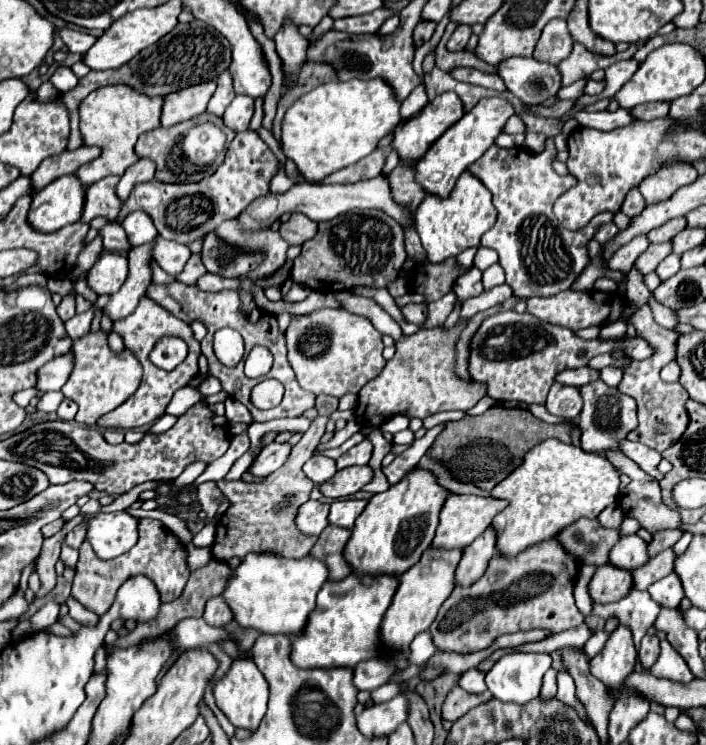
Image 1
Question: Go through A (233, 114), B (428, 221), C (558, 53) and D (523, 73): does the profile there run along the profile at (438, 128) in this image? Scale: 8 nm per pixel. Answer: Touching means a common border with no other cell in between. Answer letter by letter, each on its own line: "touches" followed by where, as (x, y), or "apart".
A: apart
B: apart
C: apart
D: apart

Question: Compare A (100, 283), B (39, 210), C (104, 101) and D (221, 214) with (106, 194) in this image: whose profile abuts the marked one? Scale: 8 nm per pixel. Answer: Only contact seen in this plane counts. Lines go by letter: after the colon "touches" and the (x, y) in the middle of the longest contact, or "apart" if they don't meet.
A: apart
B: touches (83, 203)
C: touches (101, 179)
D: touches (119, 211)

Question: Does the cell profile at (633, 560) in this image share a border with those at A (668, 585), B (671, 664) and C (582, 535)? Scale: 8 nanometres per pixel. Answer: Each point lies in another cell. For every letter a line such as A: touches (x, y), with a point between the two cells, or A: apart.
A: apart
B: apart
C: touches (612, 547)

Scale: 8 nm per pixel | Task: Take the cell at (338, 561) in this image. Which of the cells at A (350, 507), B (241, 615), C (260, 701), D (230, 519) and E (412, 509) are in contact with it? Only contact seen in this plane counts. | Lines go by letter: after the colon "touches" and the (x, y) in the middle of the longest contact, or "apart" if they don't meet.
A: touches (339, 527)
B: touches (323, 563)
C: apart
D: touches (311, 546)
E: touches (343, 554)

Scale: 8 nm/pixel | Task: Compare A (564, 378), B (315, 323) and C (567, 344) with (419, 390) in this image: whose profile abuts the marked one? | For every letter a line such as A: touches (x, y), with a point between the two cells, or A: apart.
A: apart
B: touches (365, 317)
C: touches (480, 382)

